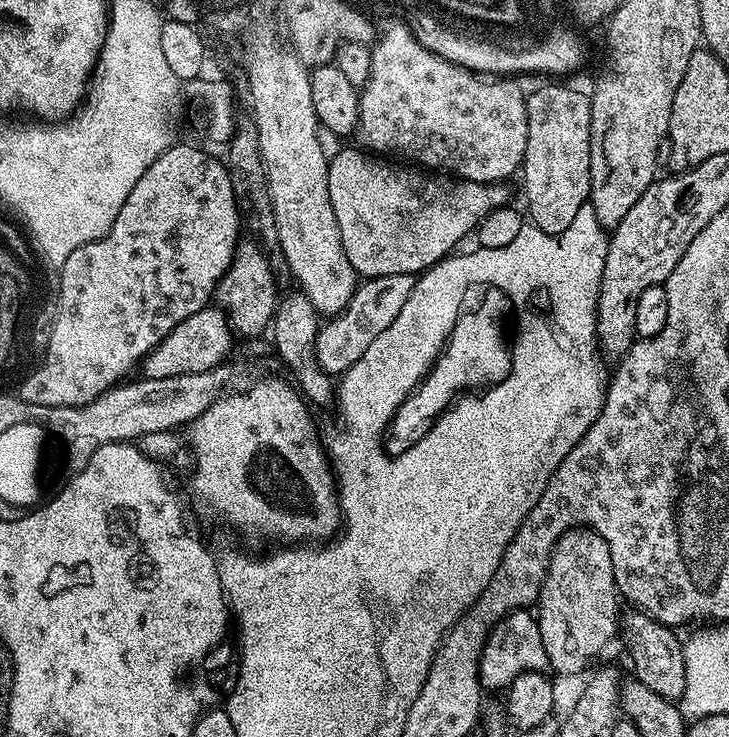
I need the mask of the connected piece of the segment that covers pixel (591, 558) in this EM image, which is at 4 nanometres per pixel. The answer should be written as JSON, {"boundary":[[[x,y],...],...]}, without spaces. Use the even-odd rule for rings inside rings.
{"boundary":[[[572,528],[566,534],[562,534],[562,538],[558,538],[558,542],[552,547],[552,557],[550,558],[550,566],[548,573],[544,575],[544,581],[540,587],[540,598],[538,601],[538,619],[540,621],[540,629],[542,630],[542,646],[546,646],[546,658],[548,659],[548,667],[554,673],[561,672],[564,676],[576,676],[608,643],[612,640],[612,635],[618,632],[618,612],[616,616],[616,600],[618,601],[618,593],[616,590],[616,579],[614,578],[614,566],[610,562],[610,546],[606,546],[606,542],[599,536],[593,528]]]}

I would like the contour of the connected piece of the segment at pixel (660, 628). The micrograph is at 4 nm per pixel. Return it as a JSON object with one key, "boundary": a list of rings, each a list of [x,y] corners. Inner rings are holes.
{"boundary":[[[628,610],[622,616],[622,636],[628,647],[628,656],[632,659],[634,678],[642,682],[654,694],[673,702],[679,701],[686,686],[686,666],[684,665],[684,644],[675,636],[667,624],[660,624],[652,616],[639,610]]]}

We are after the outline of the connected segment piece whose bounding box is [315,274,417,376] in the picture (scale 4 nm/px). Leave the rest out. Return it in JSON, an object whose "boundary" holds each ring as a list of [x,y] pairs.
{"boundary":[[[382,274],[361,279],[347,306],[338,315],[325,319],[320,327],[315,342],[316,361],[320,368],[331,376],[347,372],[354,362],[362,358],[379,334],[386,330],[386,326],[398,318],[416,281],[417,277],[413,274]]]}

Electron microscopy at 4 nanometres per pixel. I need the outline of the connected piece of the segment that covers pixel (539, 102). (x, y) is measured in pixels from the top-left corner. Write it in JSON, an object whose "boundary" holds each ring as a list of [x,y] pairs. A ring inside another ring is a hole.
{"boundary":[[[564,82],[544,84],[526,96],[526,154],[522,165],[524,196],[528,199],[526,216],[535,227],[557,236],[574,222],[578,210],[590,197],[590,110],[587,91],[567,88]]]}

